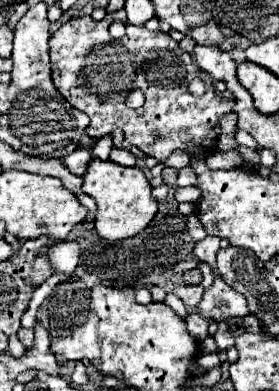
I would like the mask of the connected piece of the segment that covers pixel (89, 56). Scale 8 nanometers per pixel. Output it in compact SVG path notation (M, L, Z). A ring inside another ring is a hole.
M89 16L71 18L49 38L53 84L73 108L91 118L85 132L91 138L101 138L119 128L129 144L137 146L159 162L167 162L175 150L187 152L189 158L207 158L215 154L219 120L223 114L235 108L235 100L219 96L213 88L213 78L199 70L195 60L191 60L191 54L183 52L169 34L127 24L127 34L121 42L107 42L91 46L83 54L61 56L61 44L85 42L85 36L81 36L83 32L87 32L87 42L95 34L109 34L109 24L109 20L95 22ZM195 78L201 78L207 86L203 96L193 96L187 88ZM131 90L141 90L145 94L145 104L137 110L125 104Z

